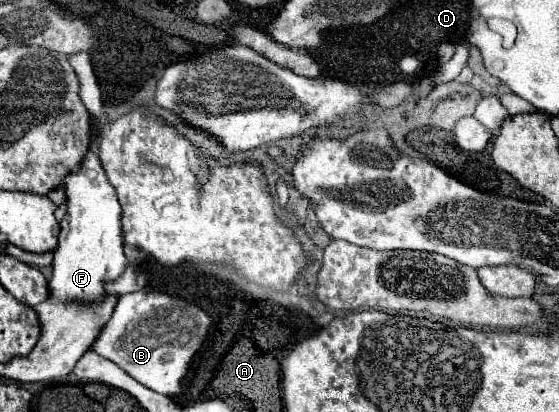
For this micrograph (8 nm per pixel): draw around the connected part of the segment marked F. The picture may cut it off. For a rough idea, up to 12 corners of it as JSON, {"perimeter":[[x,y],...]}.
{"perimeter":[[93,150],[65,178],[51,298],[121,276],[121,206]]}

